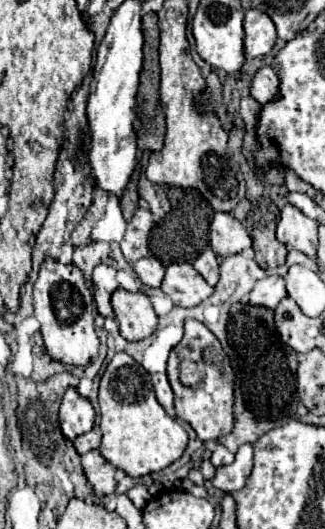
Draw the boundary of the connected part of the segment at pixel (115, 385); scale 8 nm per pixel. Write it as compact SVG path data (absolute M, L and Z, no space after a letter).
M119 351L115 353L115 357L111 359L111 363L107 365L103 377L101 377L101 385L99 385L99 411L101 411L101 433L103 433L103 441L101 441L101 455L117 469L125 471L129 477L143 477L155 471L161 471L165 467L169 467L173 461L177 461L185 447L187 447L187 431L165 413L165 409L159 405L149 373L127 353Z

